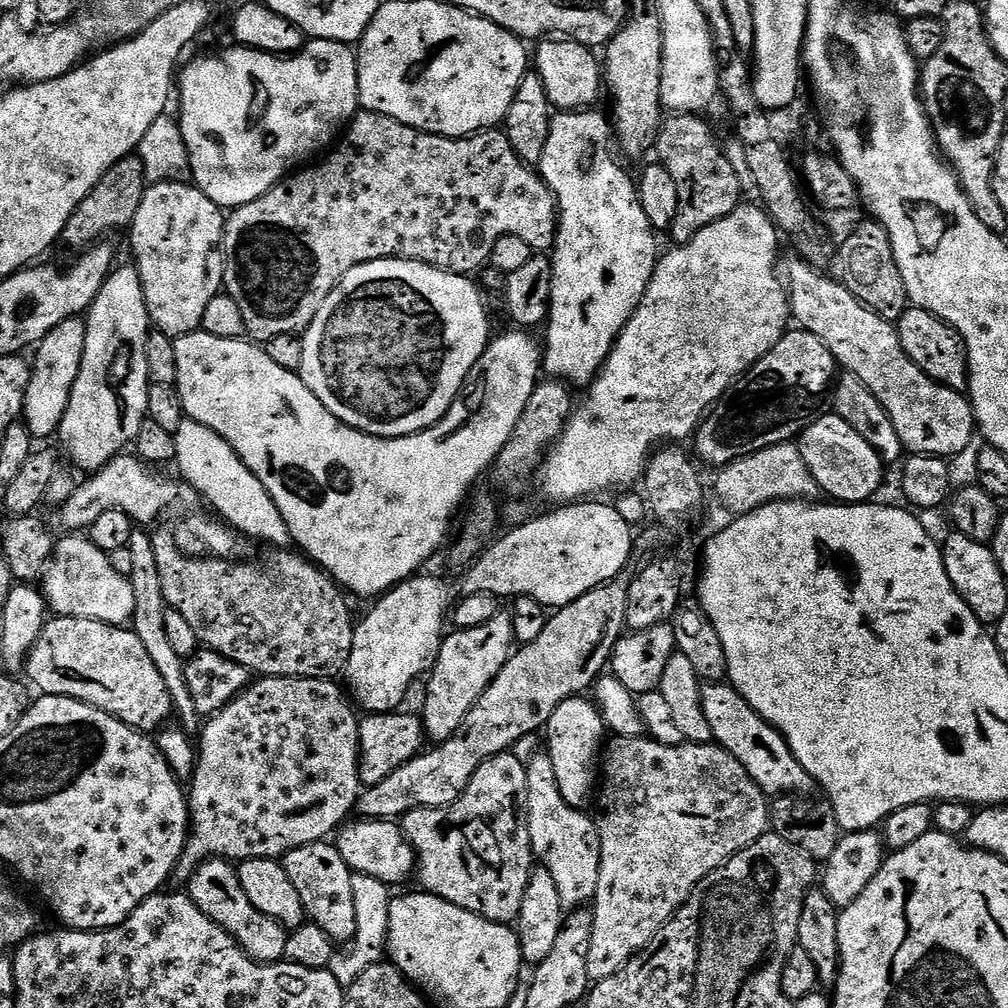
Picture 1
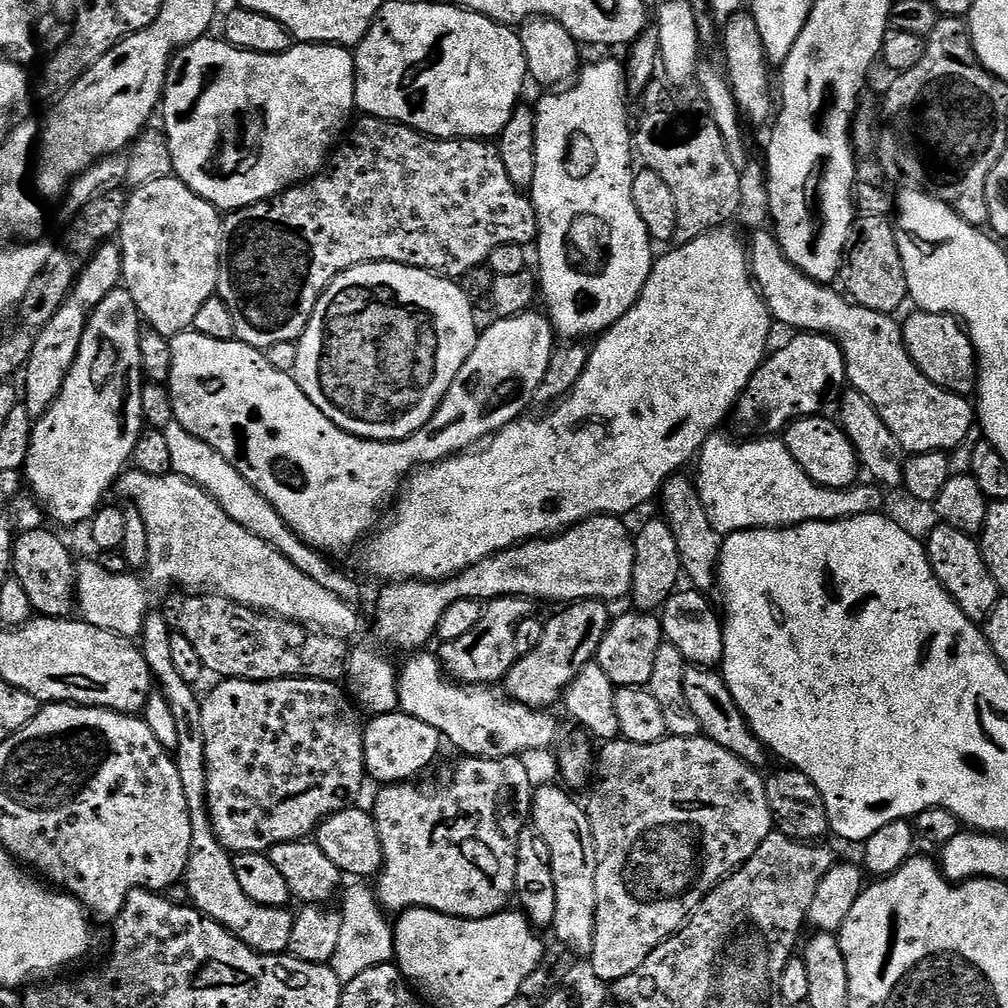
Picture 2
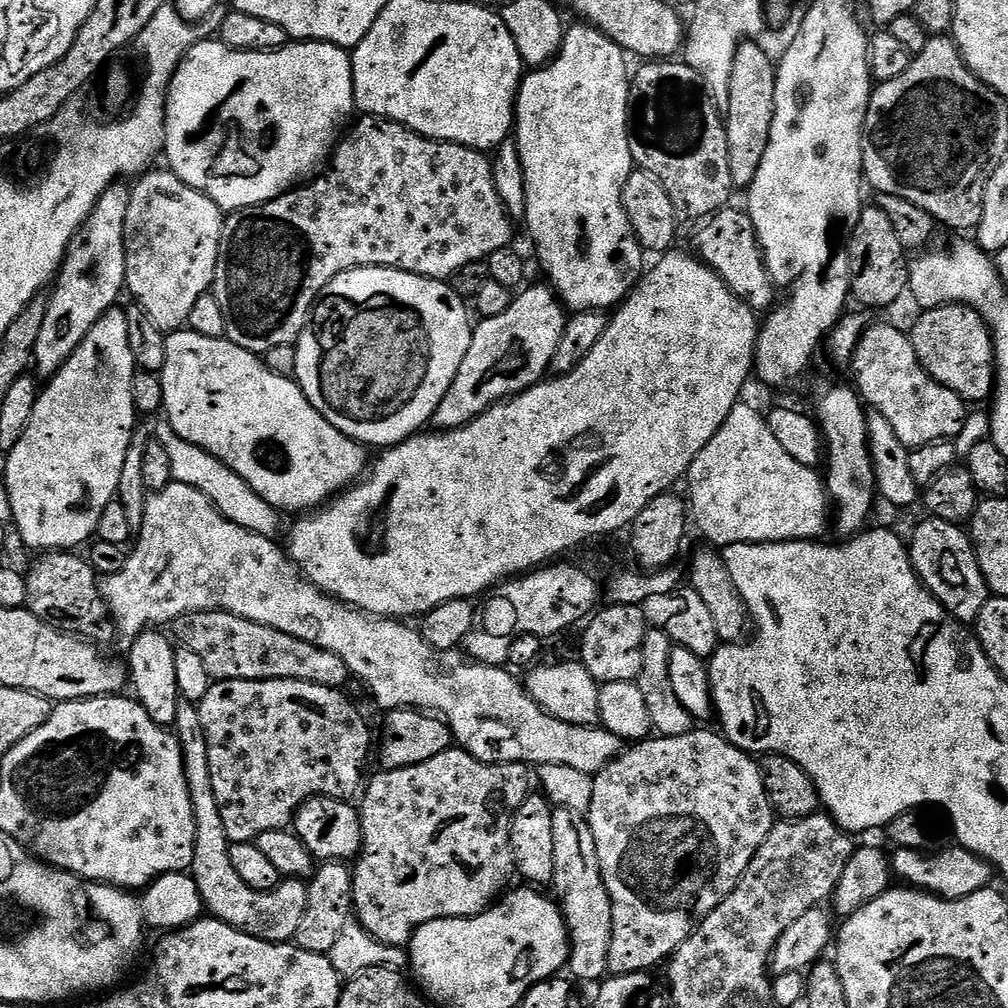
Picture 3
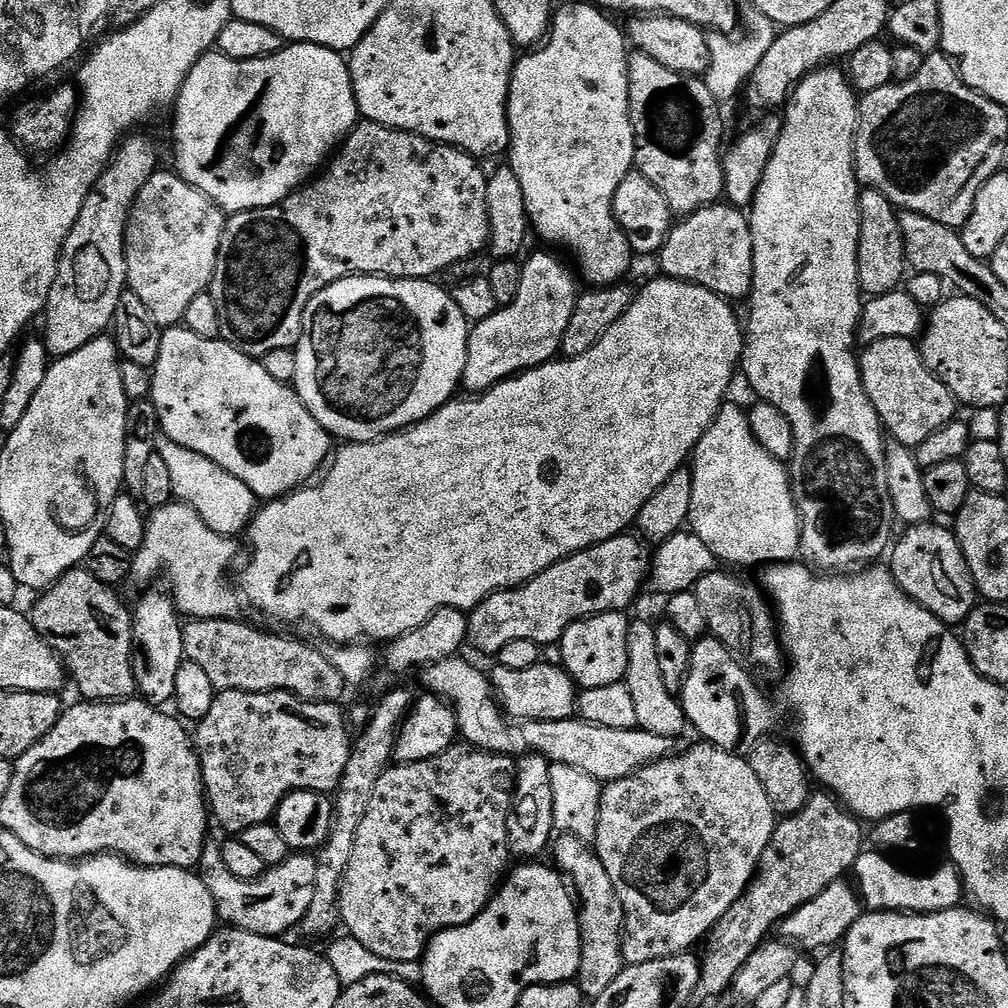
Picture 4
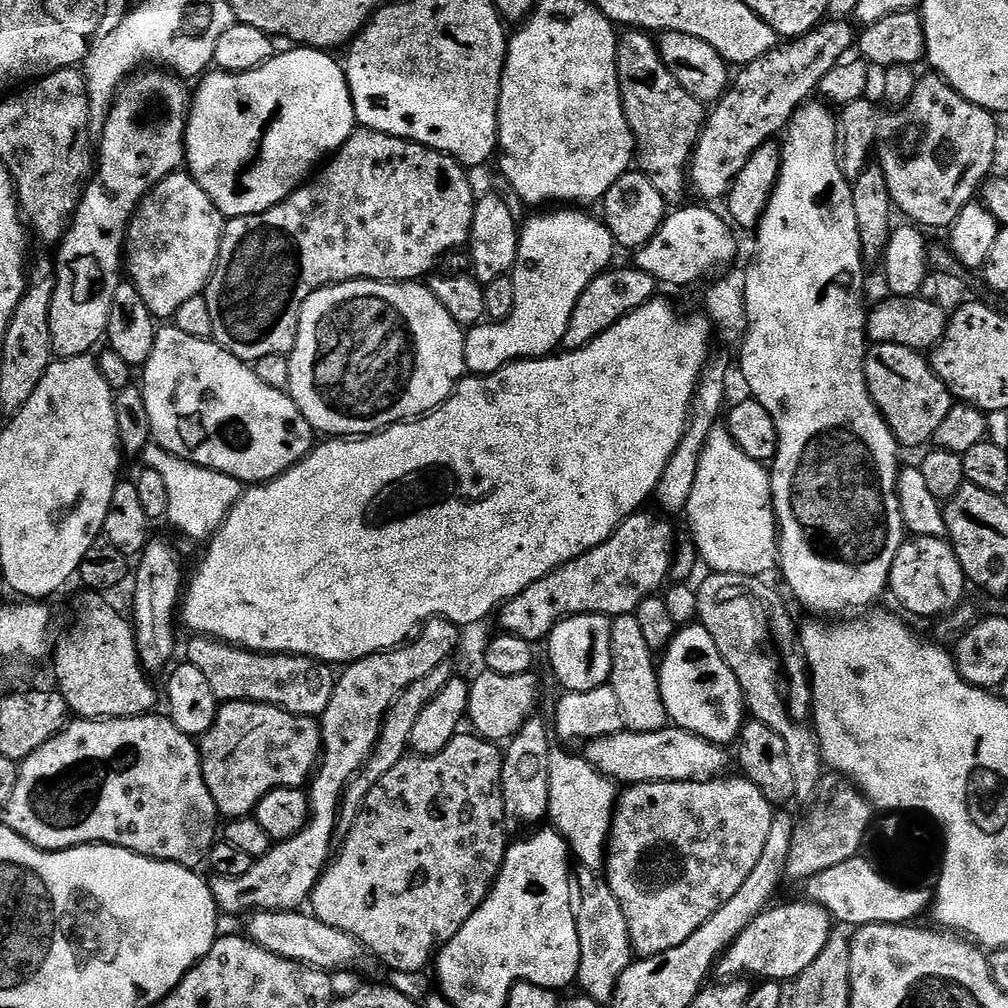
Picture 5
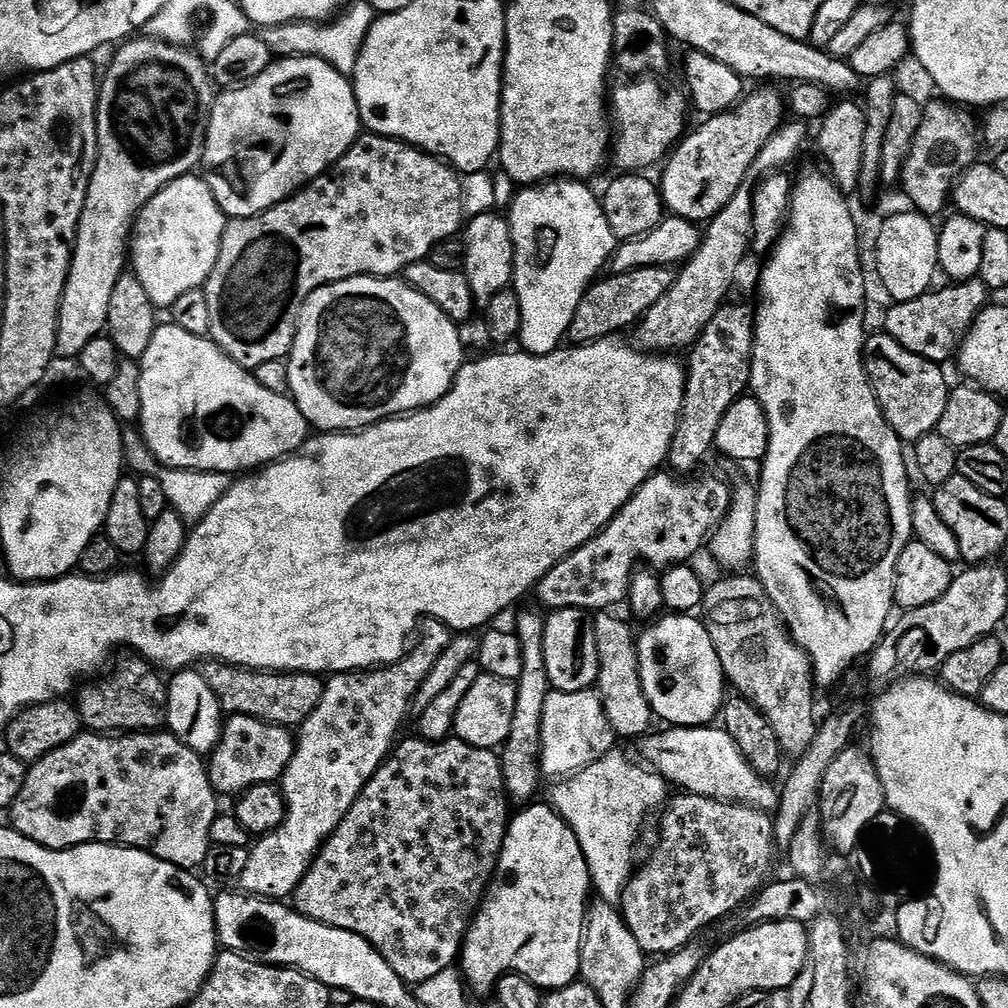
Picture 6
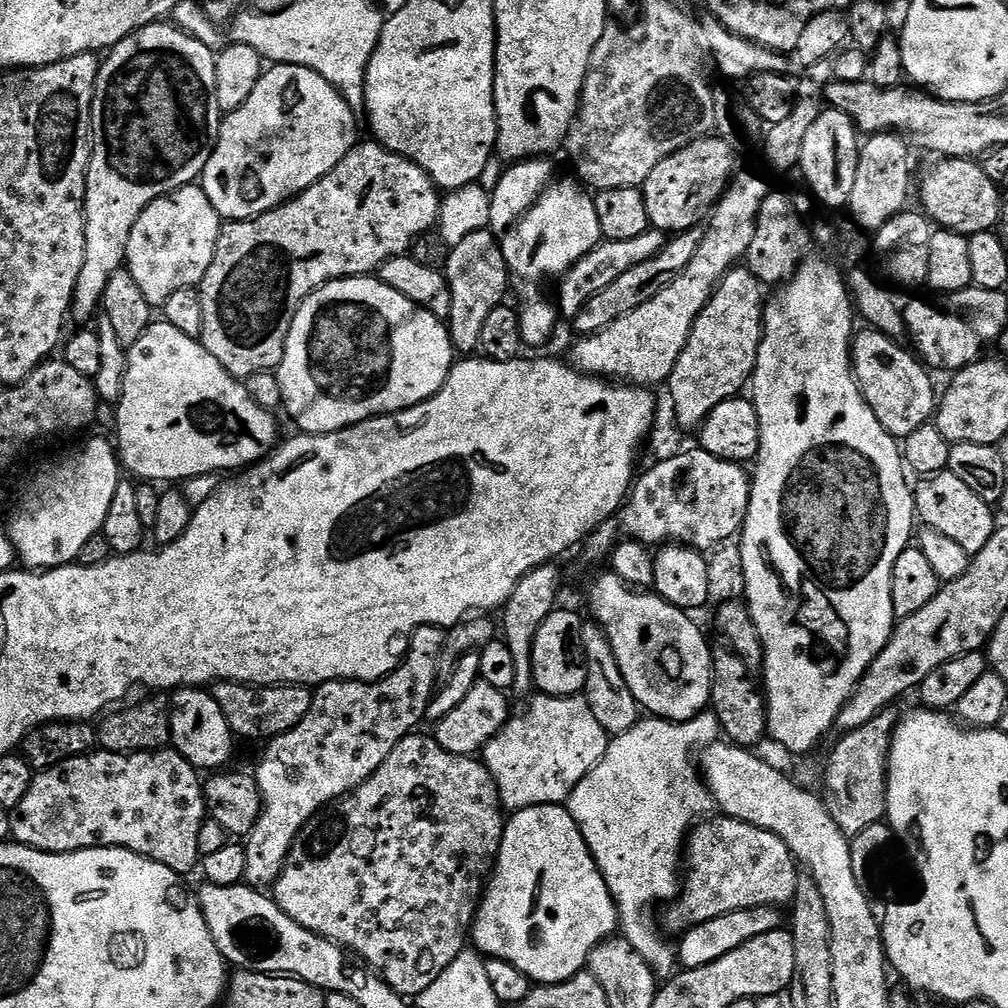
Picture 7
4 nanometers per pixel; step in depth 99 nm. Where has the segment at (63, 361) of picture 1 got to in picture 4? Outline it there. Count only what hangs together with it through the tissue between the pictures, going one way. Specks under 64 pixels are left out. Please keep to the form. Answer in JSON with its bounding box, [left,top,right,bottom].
[42,134,158,358]

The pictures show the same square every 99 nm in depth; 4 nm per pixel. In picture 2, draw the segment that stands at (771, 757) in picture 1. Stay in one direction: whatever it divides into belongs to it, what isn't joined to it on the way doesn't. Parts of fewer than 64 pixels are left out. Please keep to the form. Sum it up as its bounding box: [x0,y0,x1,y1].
[684,666,766,766]

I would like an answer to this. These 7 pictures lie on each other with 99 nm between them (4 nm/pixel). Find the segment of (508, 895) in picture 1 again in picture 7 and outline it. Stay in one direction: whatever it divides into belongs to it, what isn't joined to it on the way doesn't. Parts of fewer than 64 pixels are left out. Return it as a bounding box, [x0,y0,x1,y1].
[274,734,506,998]

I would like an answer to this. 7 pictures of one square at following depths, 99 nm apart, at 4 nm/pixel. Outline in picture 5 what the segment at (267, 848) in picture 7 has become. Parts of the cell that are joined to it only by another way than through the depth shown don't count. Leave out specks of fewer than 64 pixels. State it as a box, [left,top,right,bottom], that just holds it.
[211,616,462,913]

